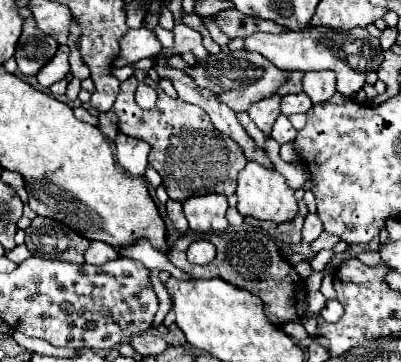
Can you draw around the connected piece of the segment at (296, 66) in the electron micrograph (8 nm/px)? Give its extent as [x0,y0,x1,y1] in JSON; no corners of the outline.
[245,27,383,97]

